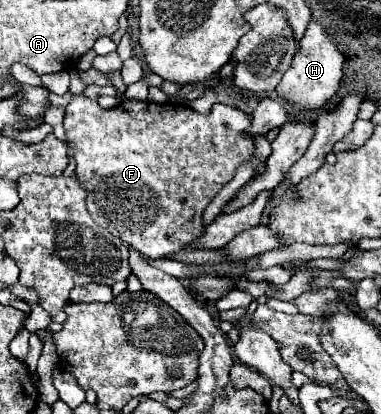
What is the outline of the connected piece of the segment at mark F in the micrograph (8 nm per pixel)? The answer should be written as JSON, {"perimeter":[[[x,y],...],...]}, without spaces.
{"perimeter":[[[71,73],[71,91],[73,91],[73,99],[71,103],[67,105],[67,113],[65,113],[65,119],[63,119],[63,127],[65,127],[65,143],[67,145],[73,145],[73,157],[75,157],[75,175],[79,179],[79,183],[83,185],[83,189],[87,191],[87,197],[85,197],[85,203],[87,203],[87,209],[93,217],[93,221],[97,225],[101,225],[103,229],[107,229],[109,233],[117,233],[117,237],[121,237],[121,241],[133,249],[137,249],[139,253],[143,255],[149,255],[149,257],[163,257],[163,255],[169,255],[169,253],[175,253],[179,249],[183,249],[183,245],[187,243],[193,243],[197,241],[201,235],[203,235],[203,219],[201,219],[201,213],[203,209],[211,203],[211,199],[217,195],[217,191],[233,179],[235,175],[235,169],[247,161],[253,153],[255,153],[255,143],[251,137],[247,137],[243,131],[249,127],[251,119],[247,113],[243,113],[241,109],[237,107],[231,107],[231,105],[223,105],[223,103],[215,103],[213,109],[205,115],[193,111],[191,107],[187,105],[177,105],[177,103],[163,103],[163,105],[157,105],[157,103],[151,103],[151,101],[121,101],[117,107],[113,109],[103,109],[97,101],[93,99],[87,99],[83,95],[83,89],[85,85],[79,81],[79,77],[75,73]]]}

